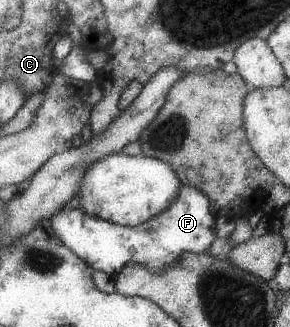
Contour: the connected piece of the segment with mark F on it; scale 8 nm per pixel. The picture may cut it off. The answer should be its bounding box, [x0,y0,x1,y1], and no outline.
[49,183,215,277]

